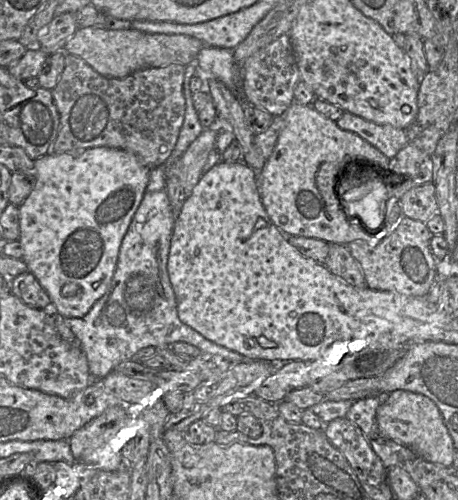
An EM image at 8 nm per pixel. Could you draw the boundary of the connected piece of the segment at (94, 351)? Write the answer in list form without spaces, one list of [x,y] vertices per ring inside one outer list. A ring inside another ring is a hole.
[[[195,63],[185,66],[184,69],[184,122],[176,145],[165,164],[149,171],[147,190],[122,240],[109,288],[84,318],[65,319],[65,323],[81,343],[93,383],[105,379],[121,363],[135,360],[141,349],[166,348],[175,342],[189,343],[199,348],[204,355],[218,355],[234,364],[251,361],[205,338],[180,320],[176,295],[168,273],[168,258],[176,217],[165,190],[165,168],[179,159],[204,130],[193,106],[193,93],[189,85],[198,69]]]

